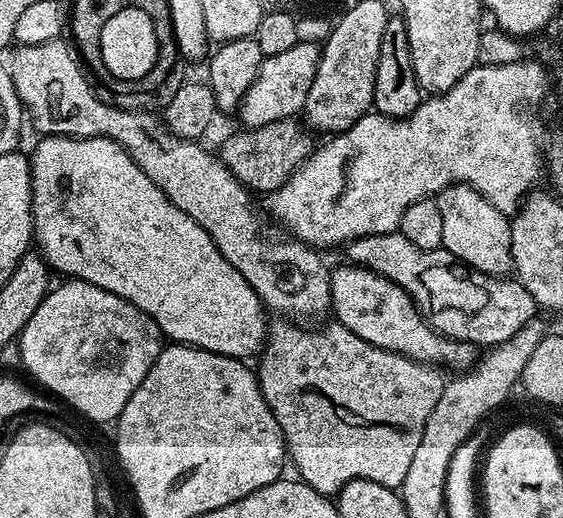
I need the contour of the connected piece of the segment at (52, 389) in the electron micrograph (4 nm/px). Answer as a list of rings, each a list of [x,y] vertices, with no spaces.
[[[70,279],[69,281],[62,281],[59,287],[57,284],[46,294],[44,301],[40,301],[36,313],[32,313],[28,325],[24,325],[24,329],[16,342],[22,358],[21,366],[39,383],[34,382],[39,388],[45,389],[51,396],[57,397],[56,395],[59,395],[68,406],[75,407],[84,418],[91,419],[94,423],[113,424],[117,420],[118,414],[124,409],[124,405],[128,405],[128,397],[132,397],[132,393],[136,393],[142,376],[148,373],[148,369],[152,369],[156,357],[160,357],[164,346],[164,336],[162,330],[156,325],[156,321],[152,321],[152,317],[148,317],[148,313],[136,309],[136,305],[124,301],[124,297],[116,297],[116,293],[108,293],[108,289],[100,289],[83,279]]]

